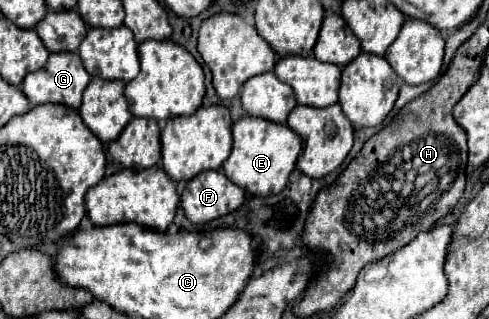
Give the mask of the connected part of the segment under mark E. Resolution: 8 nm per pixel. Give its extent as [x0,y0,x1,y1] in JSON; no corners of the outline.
[222,116,302,196]

